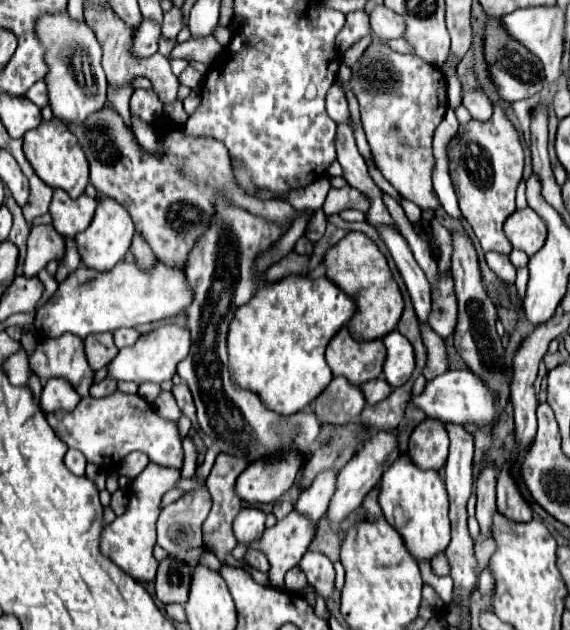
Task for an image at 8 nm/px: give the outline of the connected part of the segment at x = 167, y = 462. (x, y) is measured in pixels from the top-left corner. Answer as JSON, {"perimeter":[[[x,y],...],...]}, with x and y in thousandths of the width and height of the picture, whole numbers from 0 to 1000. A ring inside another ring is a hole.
{"perimeter":[[[205,621],[184,633],[149,630],[132,652],[86,656],[82,668],[107,700],[139,713],[153,732],[170,735],[174,741],[209,735],[230,716],[251,716],[261,732],[279,735],[282,741],[321,741],[321,710],[311,671],[282,665],[244,627],[216,627]]]}

